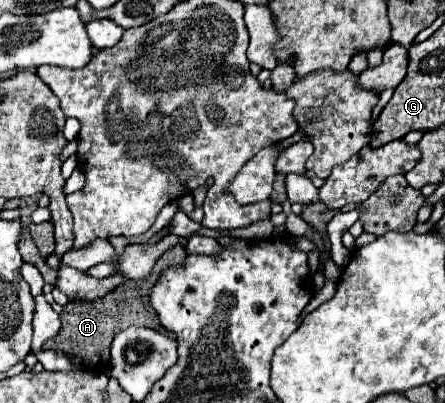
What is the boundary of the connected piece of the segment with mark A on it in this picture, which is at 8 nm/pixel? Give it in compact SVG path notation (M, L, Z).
M127 279L100 300L68 302L60 314L62 316L62 330L54 338L44 342L42 350L58 350L58 352L64 352L68 356L76 356L84 370L94 372L94 374L104 374L104 370L108 370L112 338L120 330L124 330L128 326L146 326L146 328L152 328L158 332L164 330L162 324L158 322L156 310L150 304L150 290L152 288L148 286L148 282L144 284L140 280Z

